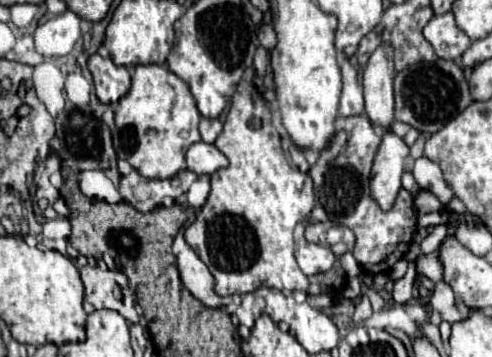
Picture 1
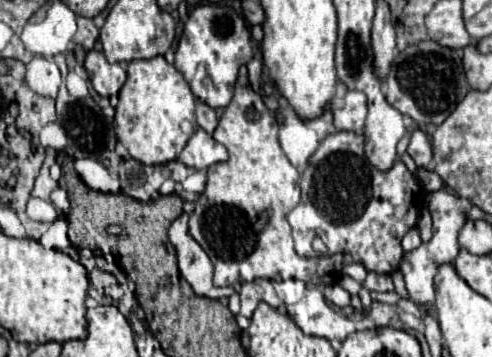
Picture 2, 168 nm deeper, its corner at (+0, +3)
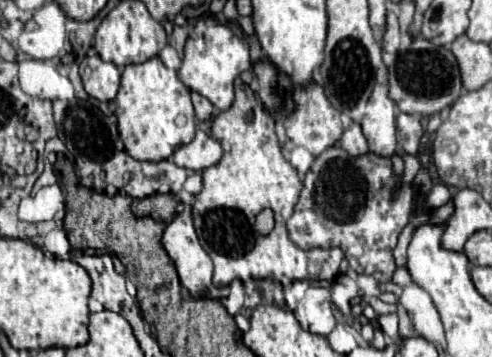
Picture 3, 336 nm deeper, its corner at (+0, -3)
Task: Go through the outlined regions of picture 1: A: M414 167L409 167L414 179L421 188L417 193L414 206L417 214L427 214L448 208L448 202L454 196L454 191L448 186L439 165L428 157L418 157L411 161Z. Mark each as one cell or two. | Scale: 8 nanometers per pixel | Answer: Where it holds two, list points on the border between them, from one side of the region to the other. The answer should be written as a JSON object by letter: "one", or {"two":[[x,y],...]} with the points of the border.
{"A":{"two":[[421,190],[425,189],[432,192],[440,200],[443,207]]}}

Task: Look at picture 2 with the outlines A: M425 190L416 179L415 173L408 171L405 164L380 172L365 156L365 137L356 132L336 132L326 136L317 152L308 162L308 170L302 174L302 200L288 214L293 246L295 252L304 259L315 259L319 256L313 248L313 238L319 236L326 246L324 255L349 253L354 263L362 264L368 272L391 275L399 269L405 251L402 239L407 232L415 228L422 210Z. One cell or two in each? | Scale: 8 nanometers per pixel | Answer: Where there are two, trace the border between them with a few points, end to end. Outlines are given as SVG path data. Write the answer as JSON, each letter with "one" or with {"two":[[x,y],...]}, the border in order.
{"A":"one"}

